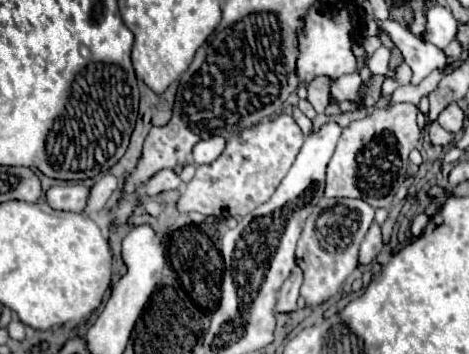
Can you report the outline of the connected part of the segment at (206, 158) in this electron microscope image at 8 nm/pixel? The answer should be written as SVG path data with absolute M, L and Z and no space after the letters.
M217 135L217 137L209 137L205 141L199 141L195 147L193 147L193 161L197 165L205 165L205 163L211 163L215 161L225 149L225 137Z

